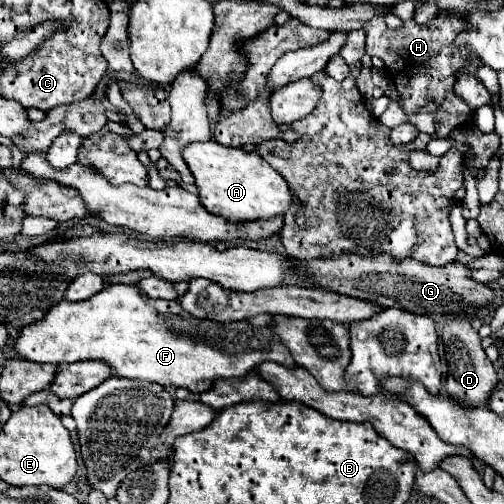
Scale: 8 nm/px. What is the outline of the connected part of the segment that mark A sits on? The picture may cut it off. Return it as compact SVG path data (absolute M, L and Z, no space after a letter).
M209 141L185 147L183 159L187 161L191 173L195 175L201 203L209 213L223 217L227 223L247 223L247 221L283 217L287 209L295 207L297 209L295 221L299 227L305 227L301 201L297 199L297 195L293 195L289 183L255 151L247 153L243 149L233 149Z

